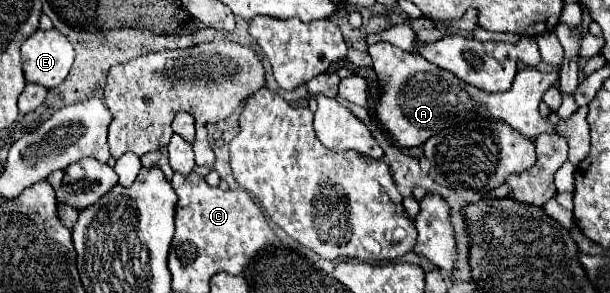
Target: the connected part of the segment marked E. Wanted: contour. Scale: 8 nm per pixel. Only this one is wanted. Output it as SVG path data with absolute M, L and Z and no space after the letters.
M38 30L22 44L22 72L26 82L44 88L60 86L74 62L74 48L60 32Z

